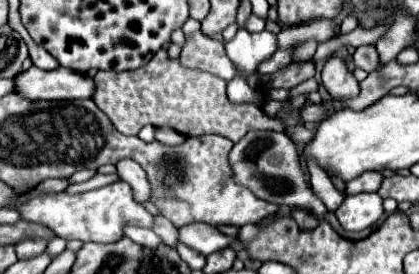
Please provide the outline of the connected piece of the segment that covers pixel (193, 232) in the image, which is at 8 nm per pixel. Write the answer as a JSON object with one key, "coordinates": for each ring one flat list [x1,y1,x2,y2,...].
{"coordinates":[[189,223,179,229,179,243,203,253,211,255,219,249,225,249,235,239,229,239,227,235,221,235,215,227,209,227,205,223]]}

